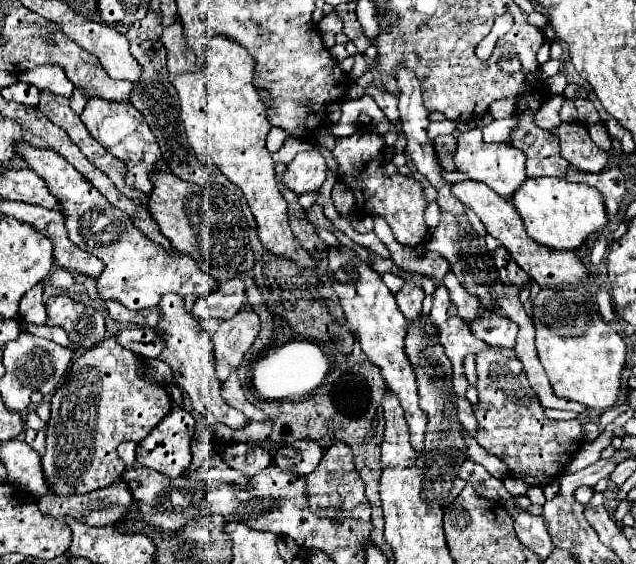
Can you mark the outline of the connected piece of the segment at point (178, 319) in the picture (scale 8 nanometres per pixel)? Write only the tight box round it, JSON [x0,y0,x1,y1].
[157,294,249,430]

